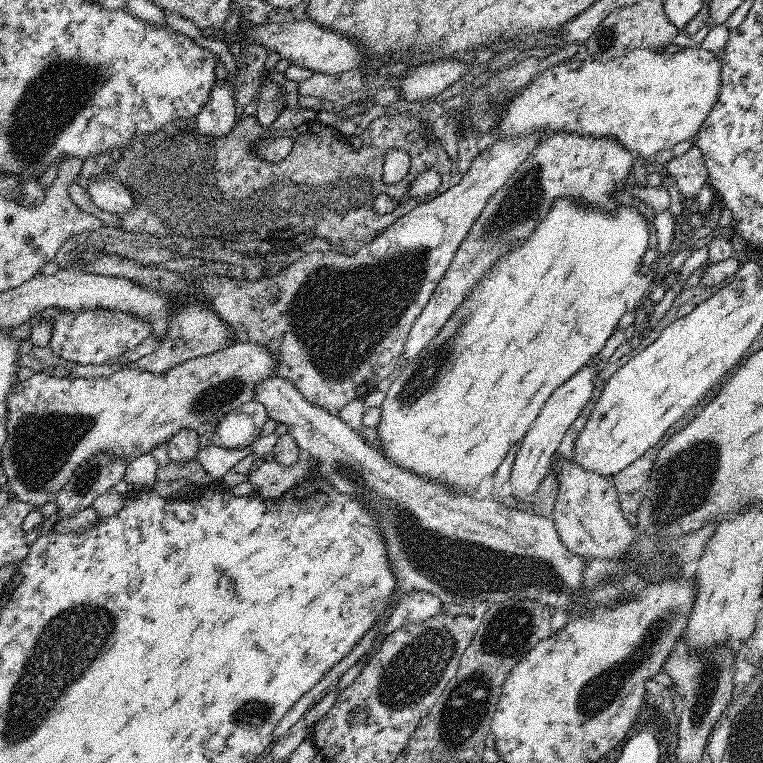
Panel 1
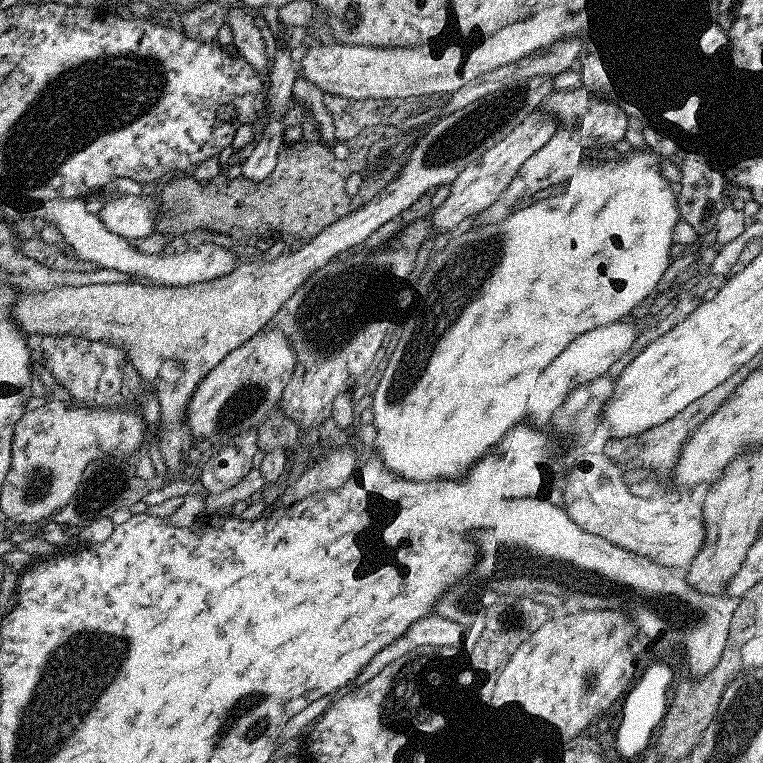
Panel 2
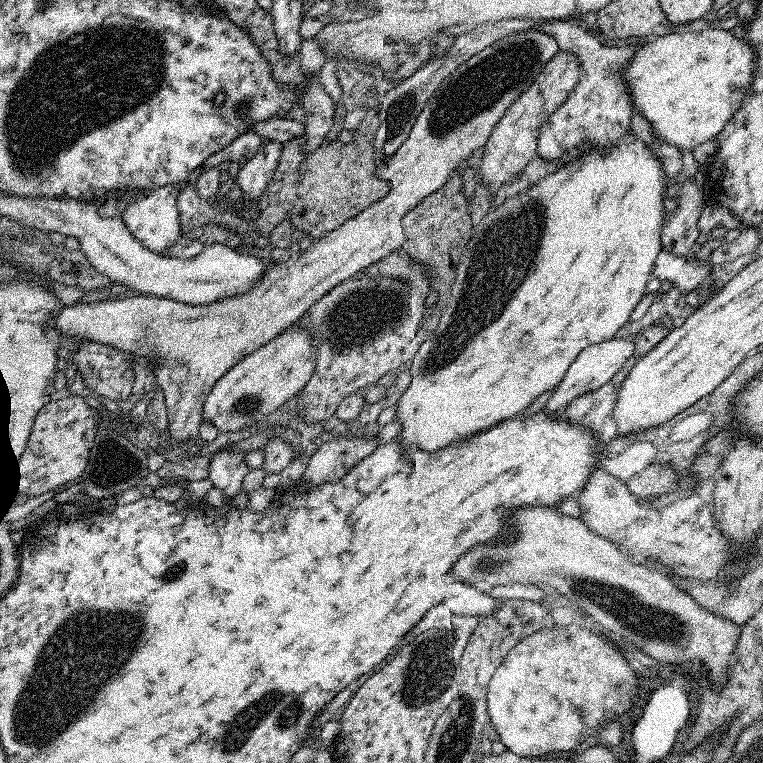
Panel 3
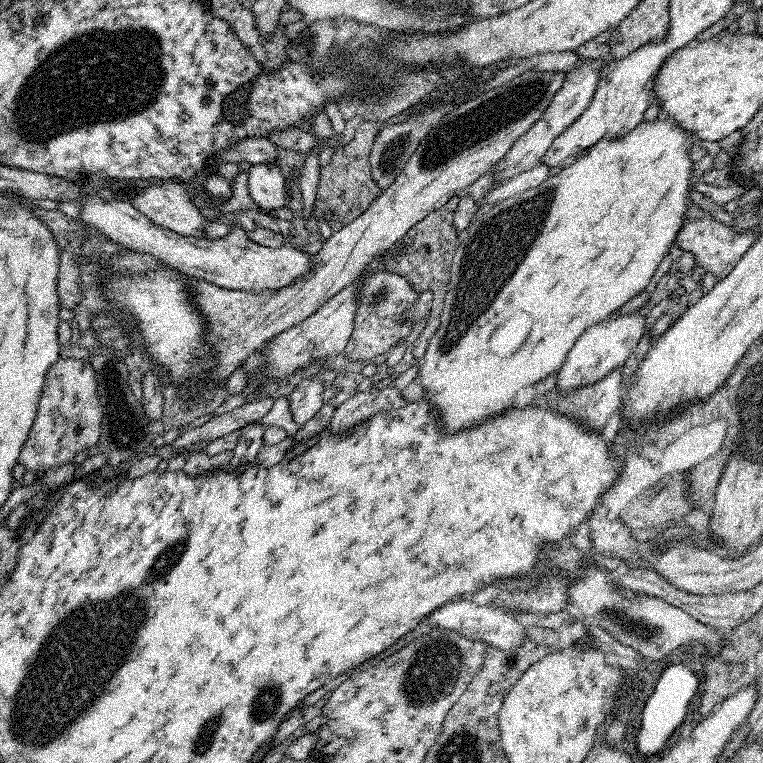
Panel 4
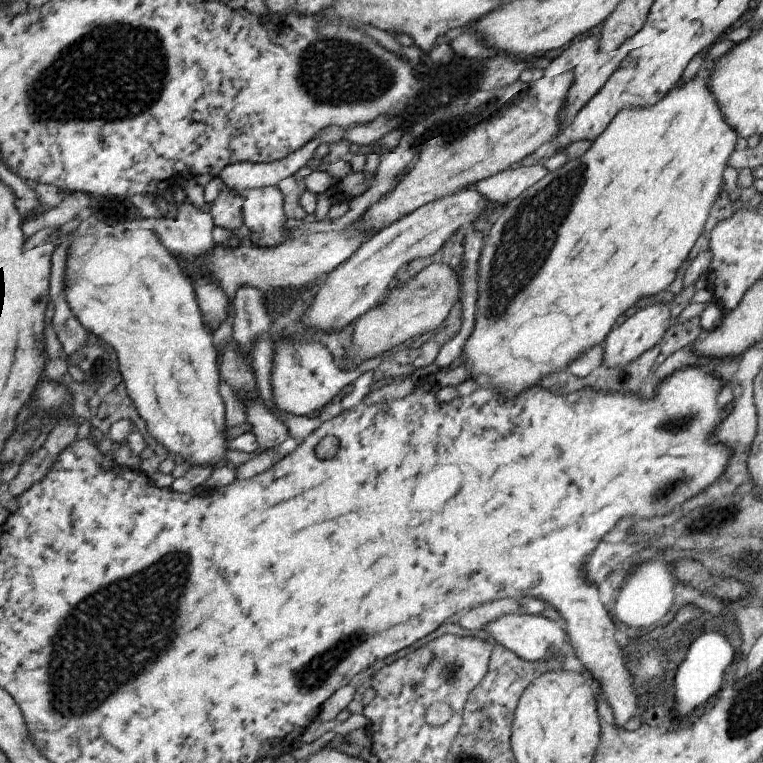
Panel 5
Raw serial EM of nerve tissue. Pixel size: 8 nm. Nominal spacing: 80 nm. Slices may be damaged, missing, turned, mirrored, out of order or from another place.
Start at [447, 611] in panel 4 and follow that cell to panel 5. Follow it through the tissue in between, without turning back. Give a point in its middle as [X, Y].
[532, 637]

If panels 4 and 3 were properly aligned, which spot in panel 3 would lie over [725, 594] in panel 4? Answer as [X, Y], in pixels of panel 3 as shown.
[734, 576]

